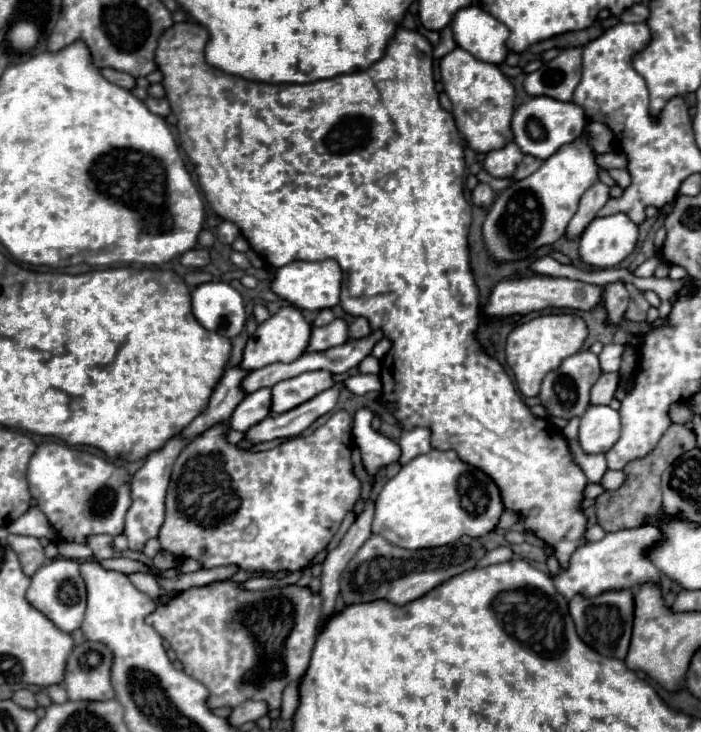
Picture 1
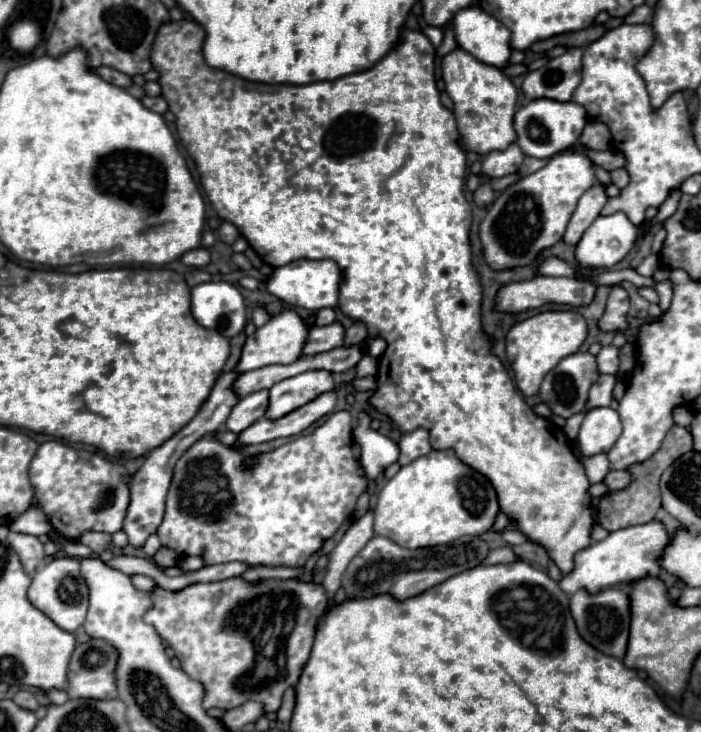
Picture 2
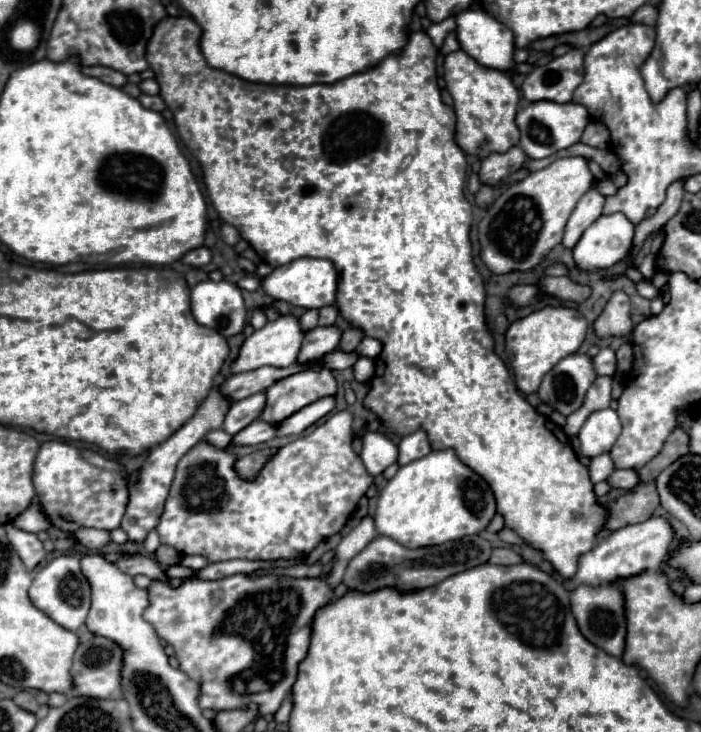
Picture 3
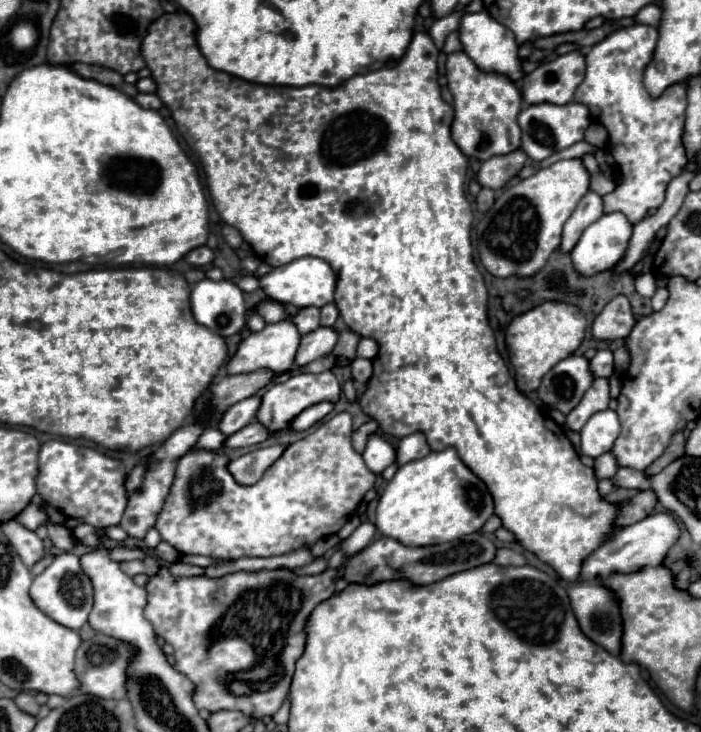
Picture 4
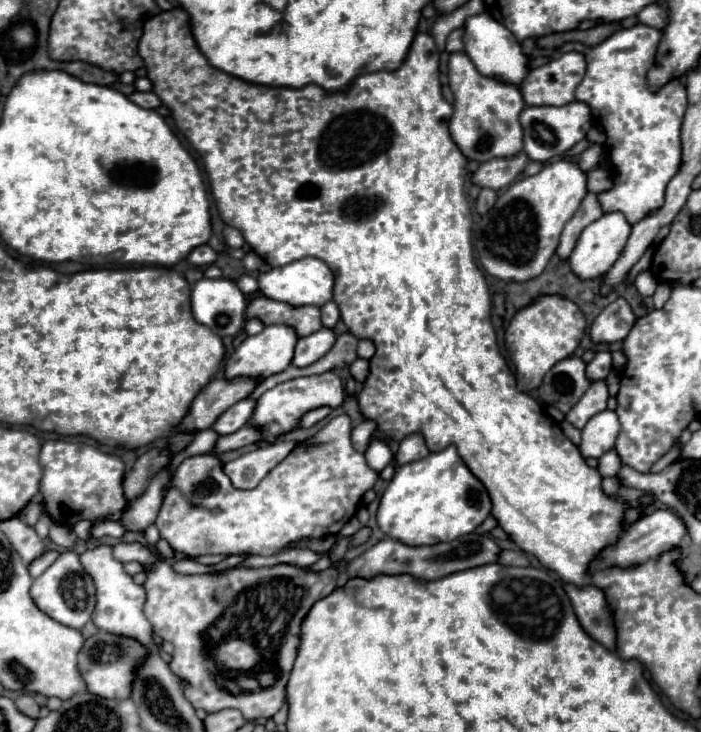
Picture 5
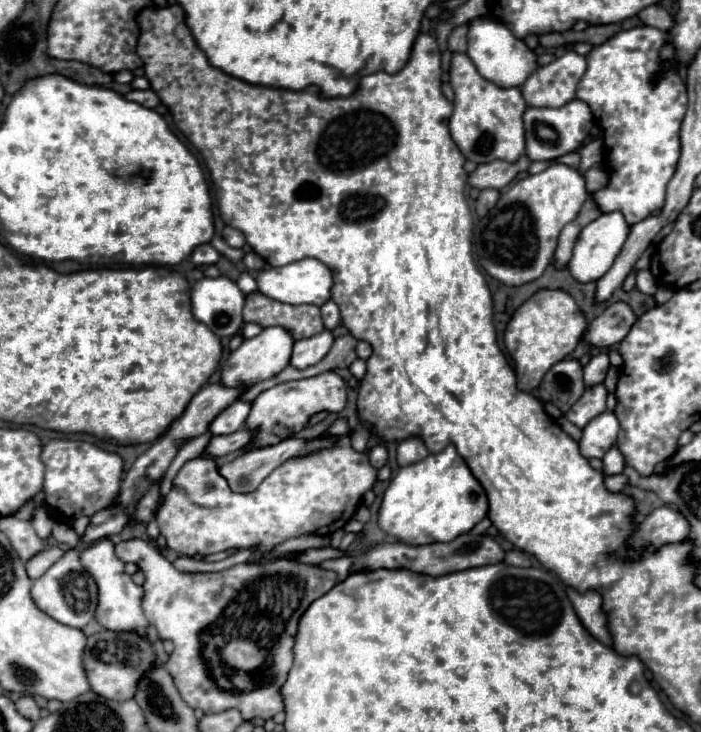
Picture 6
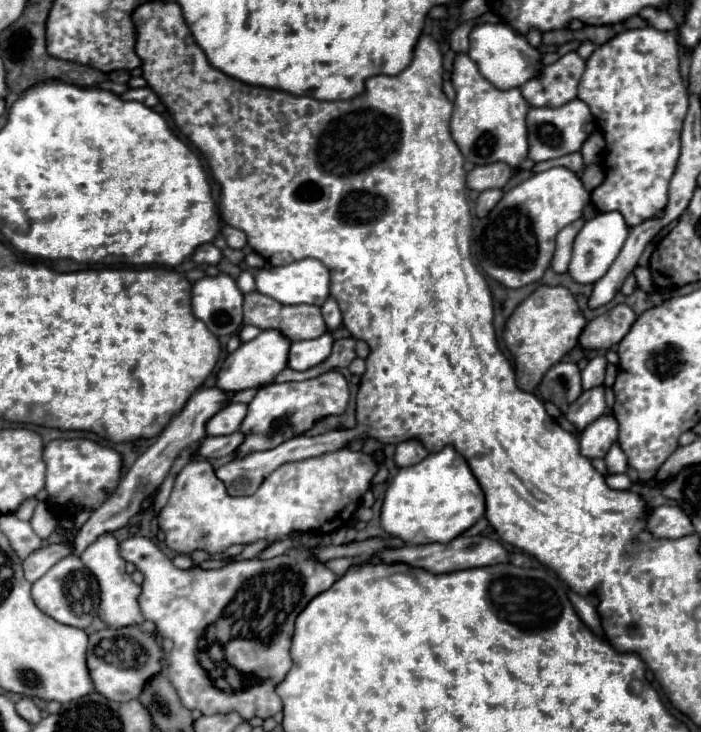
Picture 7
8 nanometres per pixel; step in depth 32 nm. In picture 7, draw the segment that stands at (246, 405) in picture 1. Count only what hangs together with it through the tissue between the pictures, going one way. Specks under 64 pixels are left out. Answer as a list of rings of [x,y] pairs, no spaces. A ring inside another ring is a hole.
[[[228,404],[206,422],[206,434],[208,436],[234,434],[244,416],[246,416],[246,404]]]

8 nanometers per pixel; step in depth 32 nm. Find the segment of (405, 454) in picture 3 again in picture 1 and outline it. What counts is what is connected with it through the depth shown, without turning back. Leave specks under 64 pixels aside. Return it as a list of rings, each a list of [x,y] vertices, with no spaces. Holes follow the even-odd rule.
[[[414,428],[414,430],[402,430],[402,436],[400,436],[400,450],[402,450],[402,456],[400,456],[400,464],[408,464],[412,458],[420,456],[420,454],[426,454],[430,452],[430,430],[426,428]]]

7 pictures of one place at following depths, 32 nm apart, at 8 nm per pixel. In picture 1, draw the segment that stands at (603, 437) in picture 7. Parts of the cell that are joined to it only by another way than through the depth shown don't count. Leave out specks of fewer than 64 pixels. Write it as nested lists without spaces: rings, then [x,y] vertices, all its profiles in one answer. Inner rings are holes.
[[[588,406],[580,420],[578,442],[586,454],[608,452],[620,438],[620,414],[610,406]]]

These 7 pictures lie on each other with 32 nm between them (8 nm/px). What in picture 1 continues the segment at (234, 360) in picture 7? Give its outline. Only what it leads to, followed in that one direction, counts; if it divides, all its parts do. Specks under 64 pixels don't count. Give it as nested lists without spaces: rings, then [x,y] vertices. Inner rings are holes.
[[[284,306],[280,308],[274,316],[270,316],[264,324],[258,326],[258,330],[254,332],[254,336],[250,336],[240,368],[242,370],[258,370],[262,366],[274,364],[274,362],[294,362],[296,358],[300,358],[308,346],[308,338],[310,338],[310,322],[306,322],[300,314],[298,308],[294,306]]]

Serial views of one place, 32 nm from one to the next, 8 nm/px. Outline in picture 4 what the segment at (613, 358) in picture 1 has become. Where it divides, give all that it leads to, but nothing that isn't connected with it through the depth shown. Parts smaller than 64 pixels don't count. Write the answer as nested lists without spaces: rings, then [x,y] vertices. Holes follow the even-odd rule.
[[[600,350],[592,360],[590,360],[590,372],[594,378],[608,378],[614,370],[614,360],[610,350]]]

